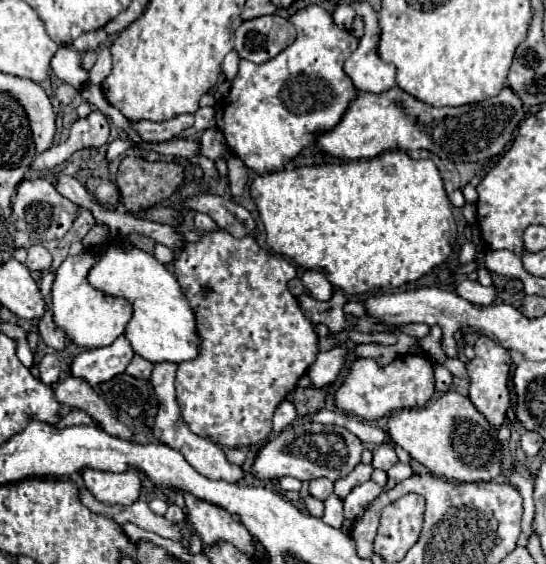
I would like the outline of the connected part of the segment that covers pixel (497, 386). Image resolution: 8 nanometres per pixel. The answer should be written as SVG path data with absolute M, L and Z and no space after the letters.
M480 337L474 343L476 357L466 365L468 377L470 377L470 401L474 407L488 419L488 423L494 429L510 427L510 421L506 417L506 411L510 409L510 389L508 389L508 375L510 375L510 355L504 347L492 343L488 337Z

